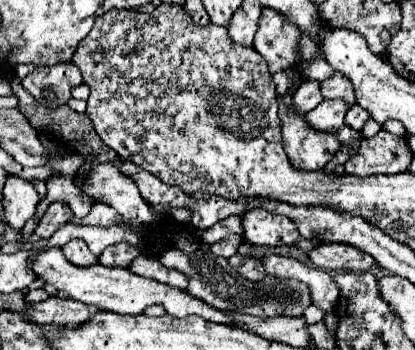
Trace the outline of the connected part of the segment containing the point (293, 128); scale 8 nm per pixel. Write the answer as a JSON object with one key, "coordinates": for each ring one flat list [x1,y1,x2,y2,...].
{"coordinates":[[291,94,279,98,279,118,283,124,283,148,291,164,299,170,321,170,331,156,339,150,335,134,321,134,305,122,303,116,295,116,289,110]]}

